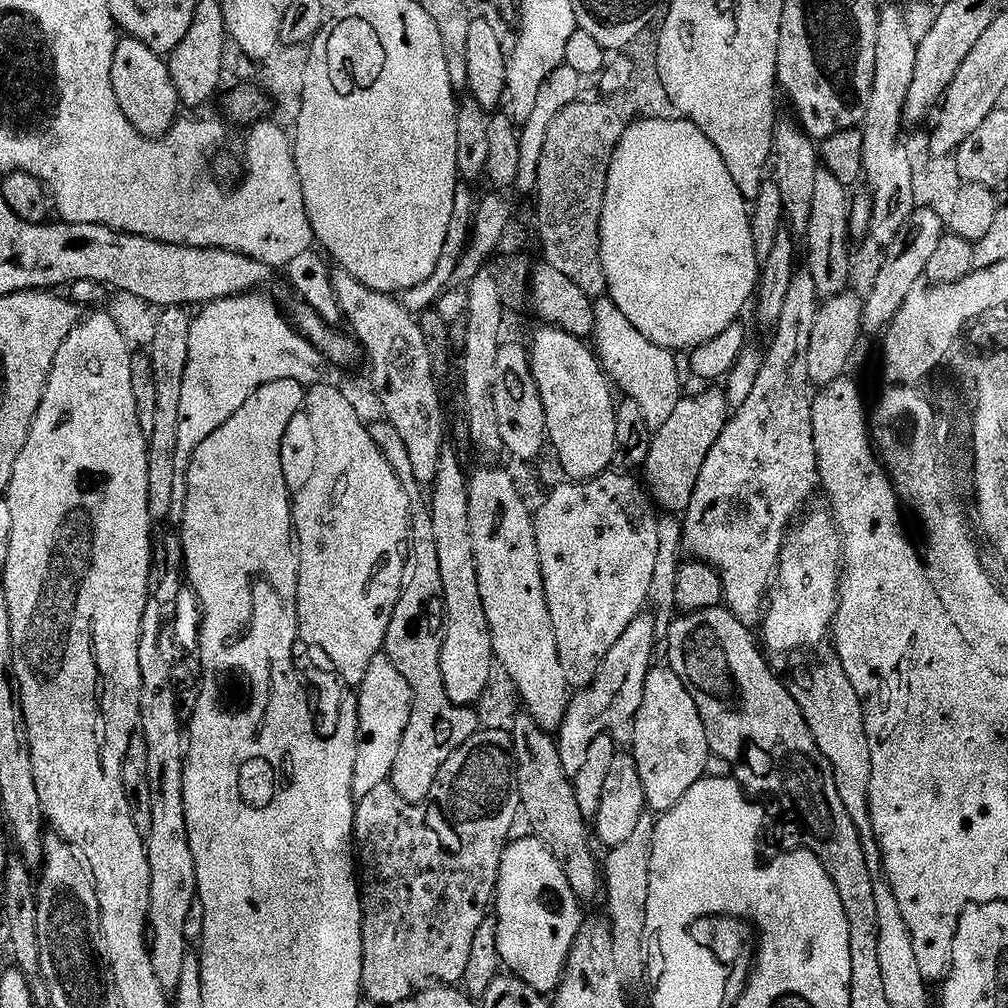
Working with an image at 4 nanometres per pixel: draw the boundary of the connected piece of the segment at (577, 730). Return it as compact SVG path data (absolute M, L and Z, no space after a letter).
M641 614L626 626L626 634L614 642L610 654L600 664L600 670L594 682L588 688L581 688L568 701L568 709L564 715L562 726L555 737L558 754L562 758L562 770L575 778L578 770L586 762L586 754L590 751L590 742L594 738L611 733L611 728L620 728L636 719L638 706L642 706L642 694L646 694L646 678L654 667L652 655L656 652L656 624Z

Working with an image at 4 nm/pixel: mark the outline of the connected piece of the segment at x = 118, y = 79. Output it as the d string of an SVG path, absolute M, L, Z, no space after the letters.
M131 38L121 39L112 59L112 81L114 98L122 114L126 114L134 130L138 130L143 136L159 138L177 124L179 116L176 115L182 112L178 90L174 90L165 57L154 54L150 46L142 46L142 42Z

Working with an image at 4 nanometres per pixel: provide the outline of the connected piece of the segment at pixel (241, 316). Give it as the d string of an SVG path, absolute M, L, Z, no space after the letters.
M245 294L243 296L231 296L228 300L216 300L212 304L201 307L199 309L200 317L197 315L192 321L192 329L190 330L190 358L186 362L186 382L182 382L182 411L178 414L178 455L174 457L174 498L170 504L170 514L168 520L173 525L180 525L186 518L186 490L188 489L188 467L192 461L194 450L202 442L206 442L206 438L210 438L210 434L214 434L214 430L218 430L218 426L222 426L229 420L238 410L238 406L242 406L242 402L246 402L246 398L250 398L250 394L254 394L254 390L258 390L262 386L266 386L270 382L278 382L282 378L290 378L294 382L305 386L315 386L321 383L320 376L326 369L326 361L322 353L312 345L312 343L300 335L295 328L292 327L289 317L280 313L280 308L268 296L260 296L264 294Z

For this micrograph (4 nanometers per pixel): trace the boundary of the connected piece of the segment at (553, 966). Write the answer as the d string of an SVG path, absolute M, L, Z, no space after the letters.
M527 835L509 843L500 863L500 877L496 883L494 901L496 941L503 967L511 975L526 982L534 990L552 994L560 987L564 967L568 964L572 947L580 933L582 901L576 897L574 890L570 890L570 882L566 882L566 874L562 874L558 858L554 858L554 854L550 854L550 850L535 835Z

